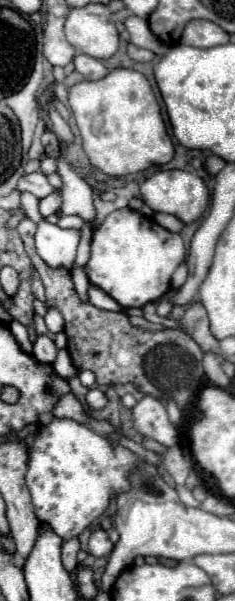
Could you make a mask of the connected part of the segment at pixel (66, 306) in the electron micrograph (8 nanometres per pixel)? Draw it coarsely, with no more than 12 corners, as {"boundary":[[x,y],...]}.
{"boundary":[[18,234],[60,310],[68,352],[98,386],[132,382],[186,408],[206,386],[200,346],[182,330],[134,328],[80,300],[70,272]]}

